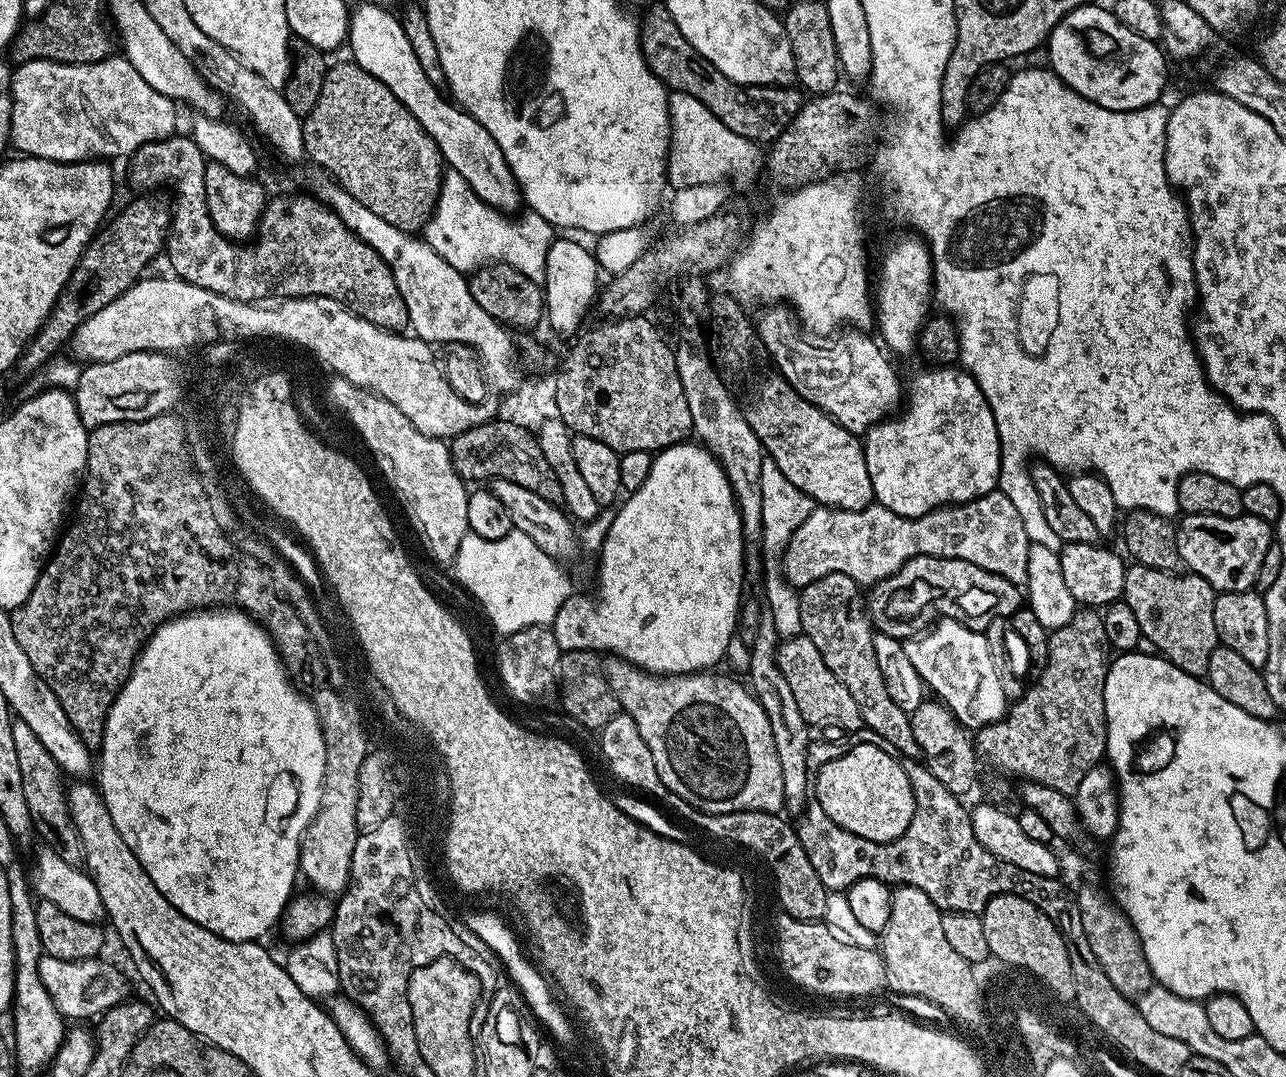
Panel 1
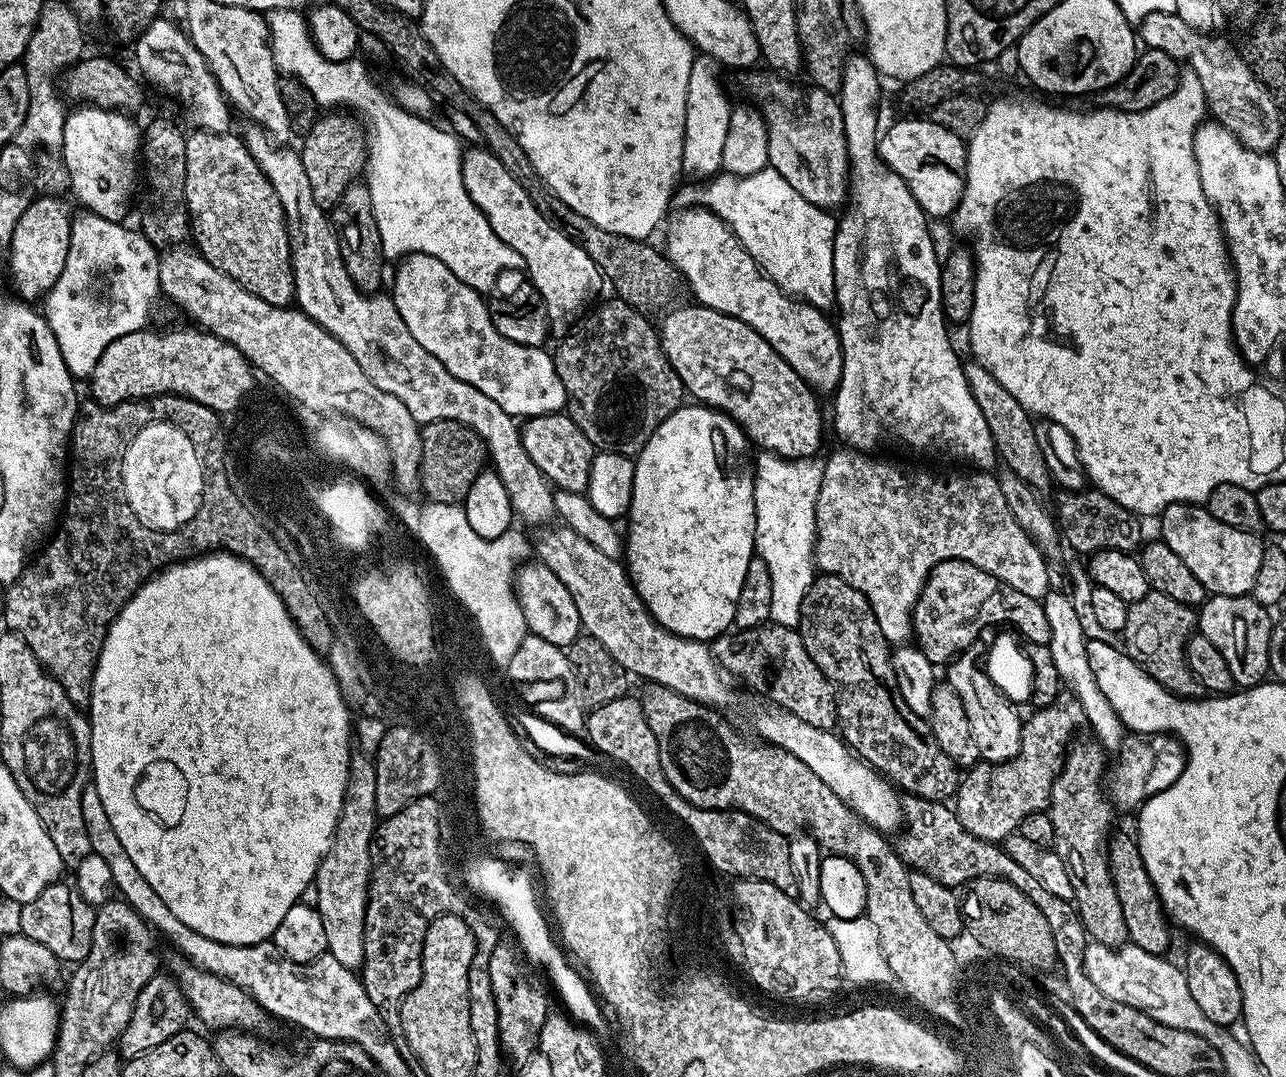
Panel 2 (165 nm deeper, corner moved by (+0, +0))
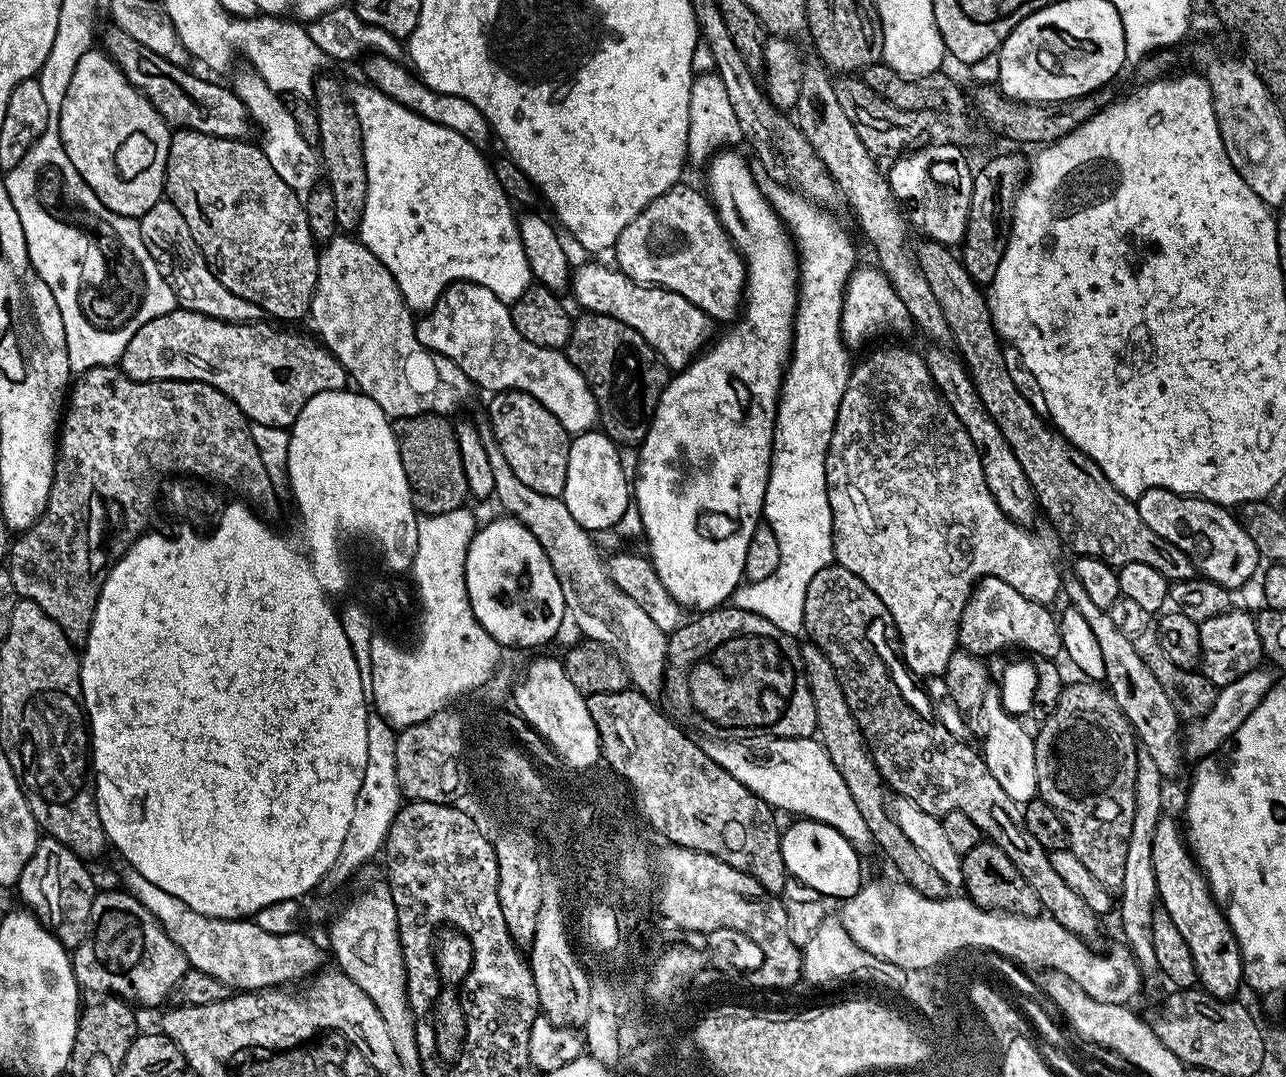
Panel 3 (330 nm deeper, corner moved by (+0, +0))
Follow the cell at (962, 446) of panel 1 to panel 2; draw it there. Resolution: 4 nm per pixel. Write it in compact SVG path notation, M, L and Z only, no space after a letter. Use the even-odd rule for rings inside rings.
M854 54L844 64L842 74L842 86L838 93L840 109L842 110L842 122L846 130L846 146L848 147L848 166L850 169L850 195L843 209L844 217L838 220L836 237L832 243L832 261L834 262L834 282L836 283L835 307L840 307L840 320L838 319L838 331L840 333L840 349L844 354L842 362L842 374L840 385L836 388L832 404L832 416L830 412L830 424L836 427L838 435L844 439L847 447L865 454L871 453L872 448L880 444L883 436L889 436L892 440L901 440L908 448L917 448L920 452L937 452L940 456L949 456L952 460L972 460L971 467L976 470L992 470L997 467L998 457L994 438L990 434L990 426L986 426L986 418L982 410L978 410L978 402L970 390L970 382L964 373L962 357L956 353L952 340L948 337L949 325L944 318L944 307L942 306L942 290L940 289L940 269L942 267L941 257L936 257L936 244L932 241L932 232L928 229L929 217L925 216L922 206L910 192L906 182L894 171L892 167L880 159L878 147L878 133L880 128L880 83L882 77L877 72L871 59L867 55Z

